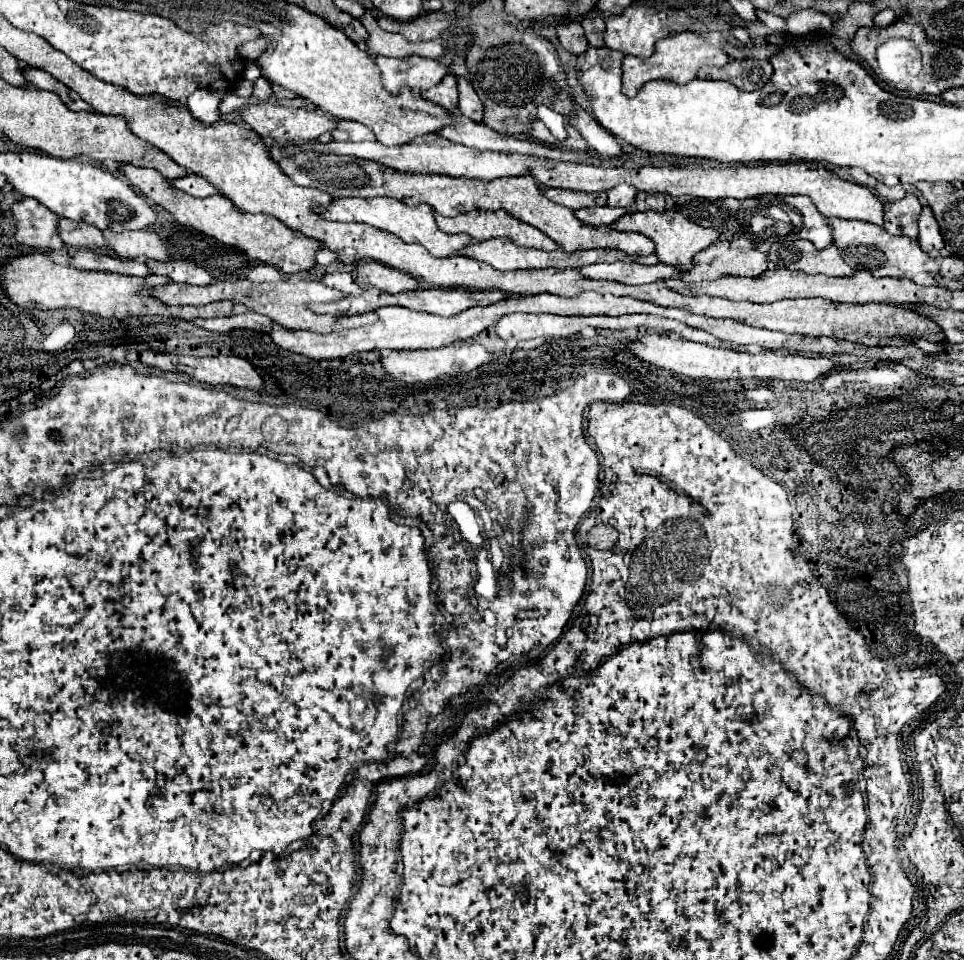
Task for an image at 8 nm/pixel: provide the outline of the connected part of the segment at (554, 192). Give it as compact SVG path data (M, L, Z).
M549 188L545 190L545 196L557 204L569 206L571 210L579 210L579 208L587 208L587 206L605 206L607 194L585 194L585 192L571 192L571 190L557 190L557 188Z

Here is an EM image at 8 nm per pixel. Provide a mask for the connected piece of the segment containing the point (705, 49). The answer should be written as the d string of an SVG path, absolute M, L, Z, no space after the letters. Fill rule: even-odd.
M709 30L707 34L697 34L697 32L685 32L677 36L663 38L657 42L657 50L653 58L637 58L637 56L627 56L623 62L623 90L625 94L633 96L645 82L649 80L671 80L675 84L687 84L693 78L697 78L697 72L701 66L717 66L723 68L729 64L733 58L725 52L727 40L721 36L717 30Z

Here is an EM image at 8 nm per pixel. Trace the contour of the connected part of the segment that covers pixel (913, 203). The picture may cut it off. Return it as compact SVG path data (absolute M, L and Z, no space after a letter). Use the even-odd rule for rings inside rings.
M913 192L899 202L891 202L885 210L885 230L893 236L917 238L917 220L921 214L921 204Z

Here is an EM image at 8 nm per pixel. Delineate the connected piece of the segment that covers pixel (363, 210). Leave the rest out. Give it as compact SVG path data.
M341 198L341 200L335 200L329 210L321 210L321 214L327 220L363 222L363 224L369 224L373 228L391 232L391 234L399 236L403 242L415 242L415 244L425 246L437 258L453 256L473 242L473 238L469 234L445 234L445 232L441 232L435 224L435 218L433 218L429 206L425 206L425 204L407 206L405 202L395 200L395 198L369 198L369 200L367 198L363 198L363 200L361 198Z

